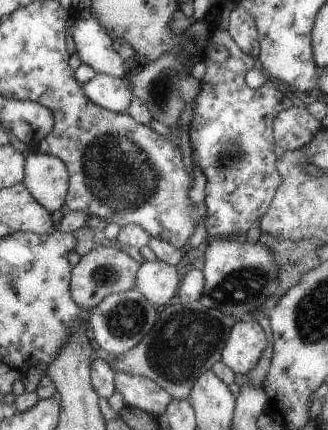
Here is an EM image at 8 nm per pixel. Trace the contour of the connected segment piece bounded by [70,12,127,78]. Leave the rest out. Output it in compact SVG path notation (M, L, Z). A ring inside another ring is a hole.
M71 12L73 26L70 28L76 47L77 56L81 63L88 64L96 73L122 77L127 73L124 60L111 47L112 38L105 33L95 19L81 19L78 14Z

